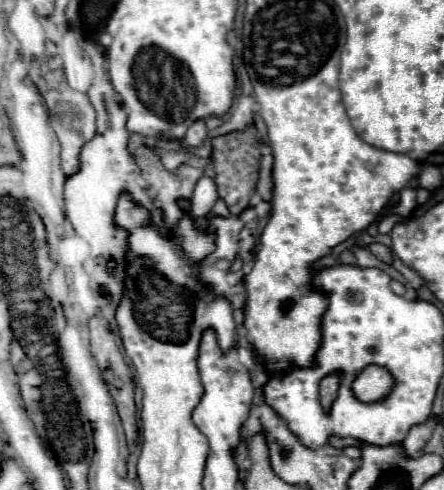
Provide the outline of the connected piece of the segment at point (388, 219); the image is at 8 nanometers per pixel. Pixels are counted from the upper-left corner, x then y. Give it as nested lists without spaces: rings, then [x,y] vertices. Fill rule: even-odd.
[[[387,214],[381,222],[379,222],[379,234],[389,234],[391,230],[393,230],[393,226],[397,224],[397,222],[403,222],[405,218],[401,218],[401,216],[397,216],[397,214]]]

